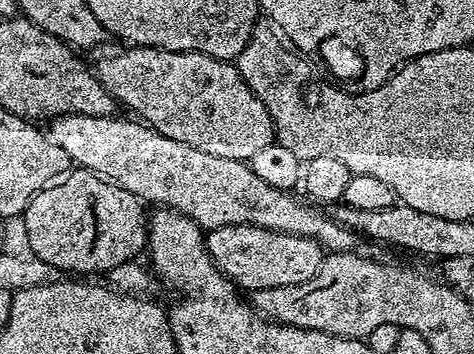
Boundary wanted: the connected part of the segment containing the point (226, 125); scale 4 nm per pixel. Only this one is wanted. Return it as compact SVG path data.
M149 45L120 47L117 53L101 59L94 65L94 72L112 97L133 109L135 116L152 129L157 129L174 143L186 143L186 147L198 147L206 155L218 155L218 159L234 159L251 162L252 156L276 141L276 129L270 119L270 111L254 95L254 91L242 79L232 61L223 61L205 53L183 53L155 49Z

